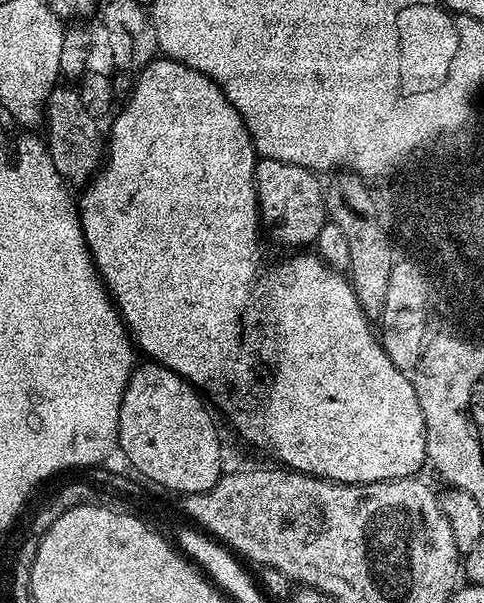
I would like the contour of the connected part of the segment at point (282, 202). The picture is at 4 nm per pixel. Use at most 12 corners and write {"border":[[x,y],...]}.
{"border":[[260,159],[260,221],[287,250],[316,243],[329,220],[309,168]]}

